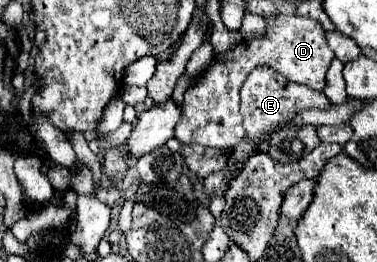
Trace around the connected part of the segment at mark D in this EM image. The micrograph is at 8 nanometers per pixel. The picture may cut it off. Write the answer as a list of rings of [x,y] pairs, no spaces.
[[[270,16],[266,18],[268,34],[260,40],[250,40],[238,44],[234,50],[218,52],[210,66],[196,78],[196,84],[186,90],[184,96],[184,116],[176,126],[176,138],[182,144],[202,144],[222,150],[232,150],[244,138],[242,116],[240,116],[240,88],[258,64],[268,64],[274,70],[280,70],[290,80],[298,84],[312,86],[322,90],[326,84],[326,70],[334,58],[334,52],[328,48],[324,30],[320,22],[304,16]]]

